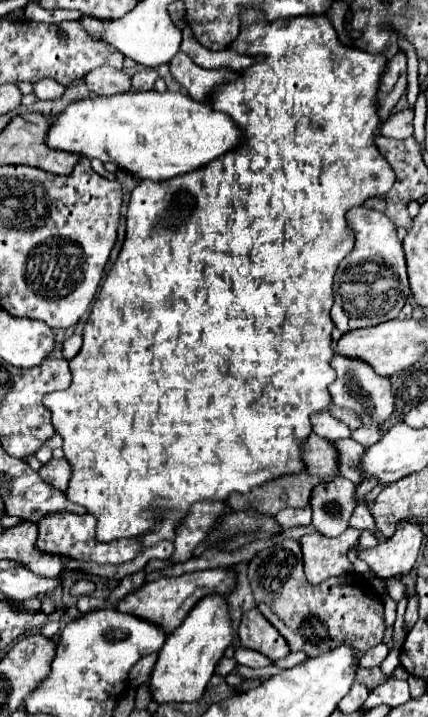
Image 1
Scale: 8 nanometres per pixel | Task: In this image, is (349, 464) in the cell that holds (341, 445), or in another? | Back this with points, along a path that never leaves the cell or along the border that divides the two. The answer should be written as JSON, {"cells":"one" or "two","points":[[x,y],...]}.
{"cells":"one","points":[[346,455]]}

